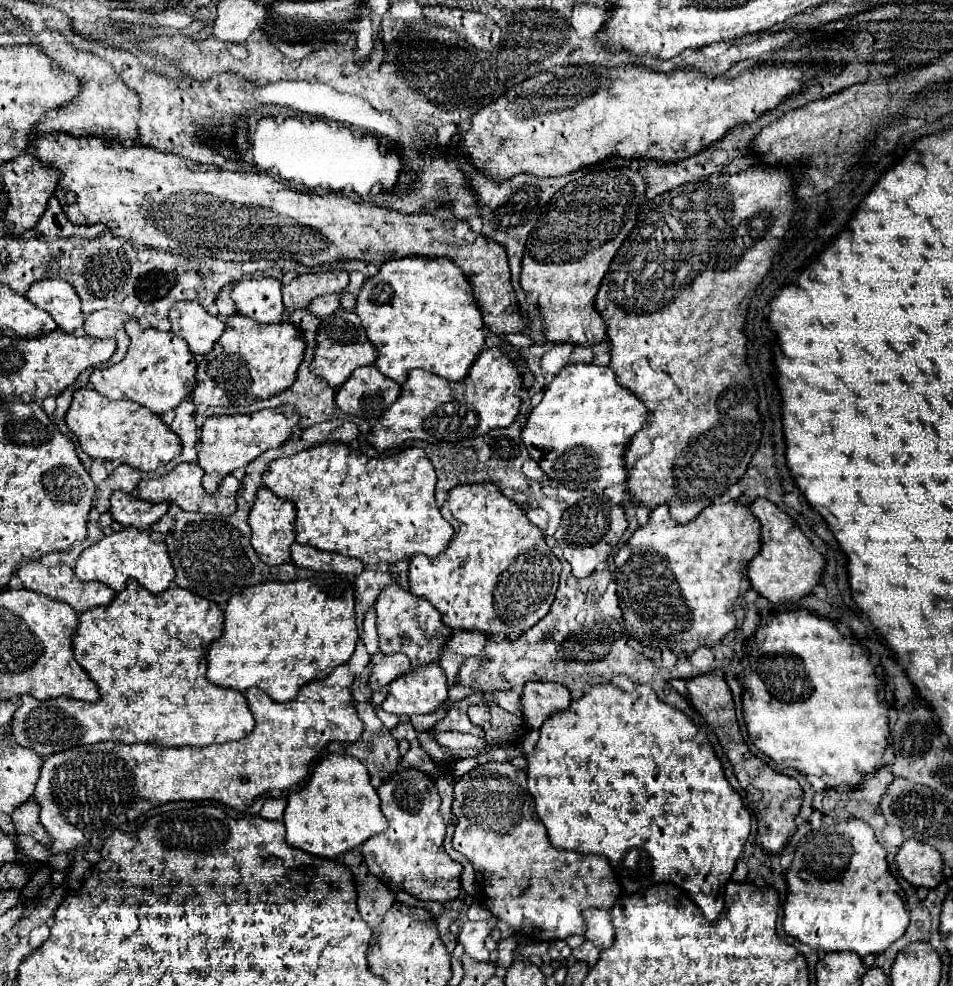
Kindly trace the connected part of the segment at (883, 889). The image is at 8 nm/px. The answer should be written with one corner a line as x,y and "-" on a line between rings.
847,820
837,824
825,824
821,830
813,830
801,838
793,864
785,874
787,898
783,904
783,928
789,936
801,944
819,952
849,950
861,958
867,954
885,952
895,940
899,940
909,924
909,910
905,906
905,892
889,872
885,860
885,848
877,842
873,830
863,820

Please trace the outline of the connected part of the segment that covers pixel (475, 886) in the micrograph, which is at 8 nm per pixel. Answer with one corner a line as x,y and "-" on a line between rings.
453,824
447,828
447,836
445,836
445,850
449,852
449,856
462,865
463,870
460,876
462,889
471,896
475,896
480,892
480,885
475,878
475,870
472,864
465,856
461,856
459,852
455,852
451,848
451,836
453,836

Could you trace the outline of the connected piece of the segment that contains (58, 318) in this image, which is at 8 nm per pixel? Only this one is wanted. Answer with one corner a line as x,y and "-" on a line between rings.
39,280
25,294
35,306
49,312
63,332
83,328
81,300
71,284
63,280

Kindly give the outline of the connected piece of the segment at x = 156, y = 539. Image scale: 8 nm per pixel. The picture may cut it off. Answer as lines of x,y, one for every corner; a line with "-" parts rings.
123,528
119,532
113,532
111,536
105,536
101,542
83,550
83,554
77,560
75,574
79,580
85,580
85,582
89,580
103,582
115,592
121,592
127,580
135,578
141,586
145,586
153,594
167,590
175,578
175,570
161,534
153,530
139,532
135,528

